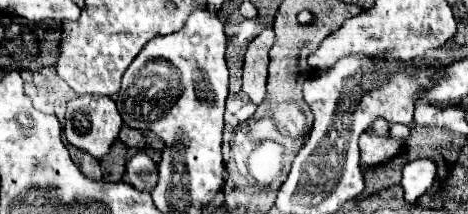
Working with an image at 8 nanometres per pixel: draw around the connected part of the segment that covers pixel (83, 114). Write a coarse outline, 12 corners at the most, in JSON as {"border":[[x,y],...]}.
{"border":[[111,96],[67,102],[65,138],[95,158],[123,126]]}

